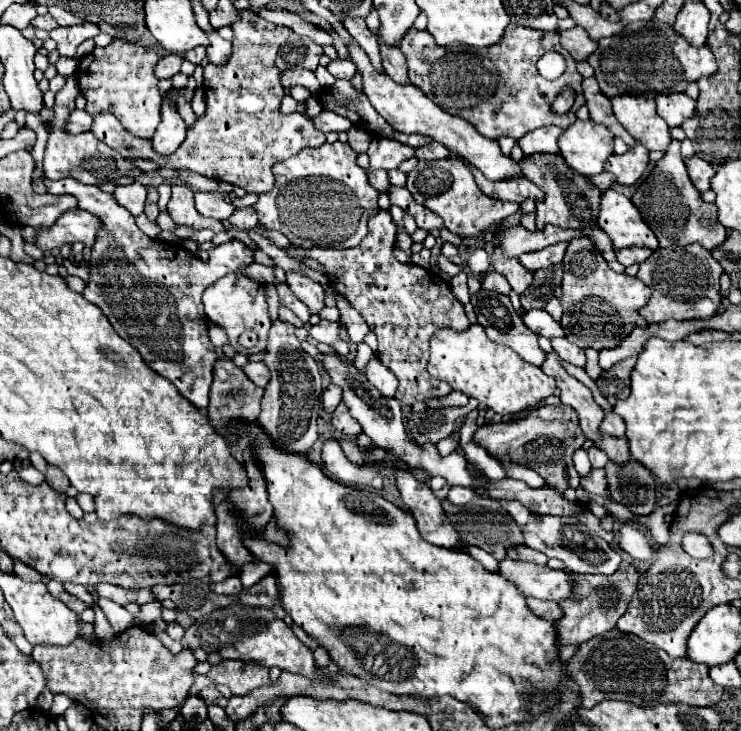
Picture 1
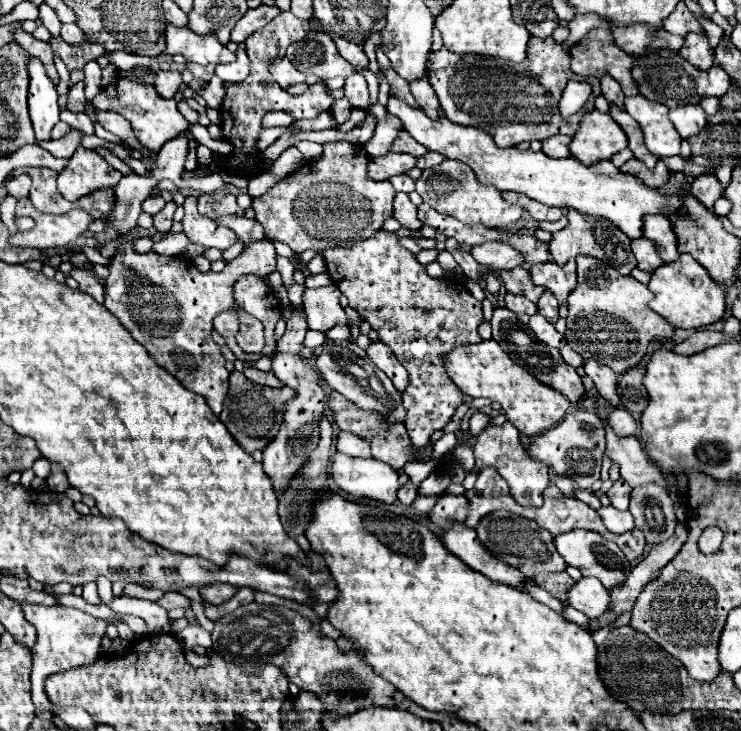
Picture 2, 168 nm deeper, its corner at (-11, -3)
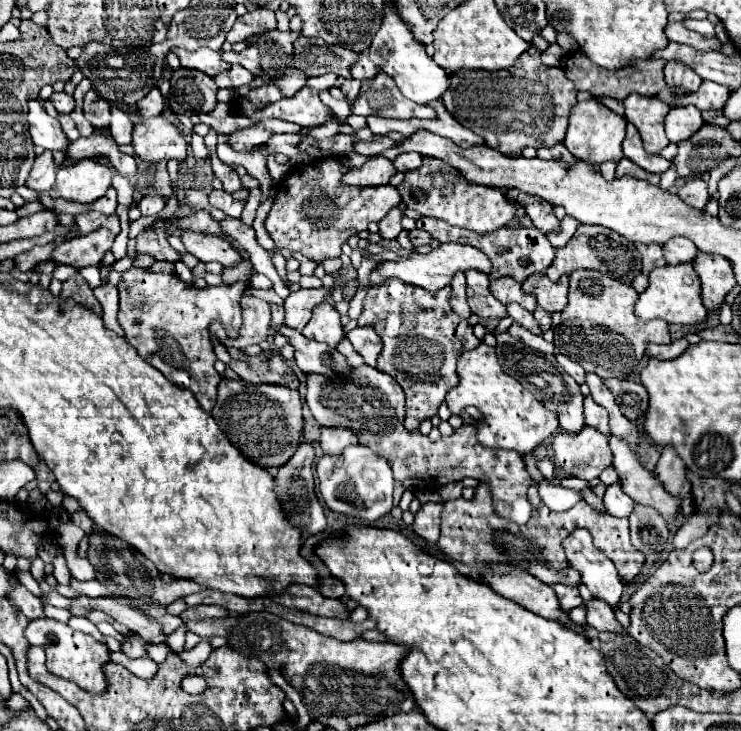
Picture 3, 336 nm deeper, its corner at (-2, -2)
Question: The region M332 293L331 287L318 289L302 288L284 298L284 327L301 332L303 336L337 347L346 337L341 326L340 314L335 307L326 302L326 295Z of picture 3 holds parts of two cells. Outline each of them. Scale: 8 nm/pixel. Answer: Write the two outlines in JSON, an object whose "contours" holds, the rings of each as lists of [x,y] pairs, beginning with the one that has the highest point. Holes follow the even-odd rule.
{"contours":[[[[321,287],[318,289],[302,288],[297,292],[290,293],[284,298],[284,327],[289,327],[292,331],[301,332],[312,316],[312,309],[316,304],[324,302],[326,295],[332,293],[331,287]]],[[[324,301],[313,307],[312,316],[301,334],[316,342],[337,347],[339,341],[346,337],[343,329],[339,312],[333,305]]]]}

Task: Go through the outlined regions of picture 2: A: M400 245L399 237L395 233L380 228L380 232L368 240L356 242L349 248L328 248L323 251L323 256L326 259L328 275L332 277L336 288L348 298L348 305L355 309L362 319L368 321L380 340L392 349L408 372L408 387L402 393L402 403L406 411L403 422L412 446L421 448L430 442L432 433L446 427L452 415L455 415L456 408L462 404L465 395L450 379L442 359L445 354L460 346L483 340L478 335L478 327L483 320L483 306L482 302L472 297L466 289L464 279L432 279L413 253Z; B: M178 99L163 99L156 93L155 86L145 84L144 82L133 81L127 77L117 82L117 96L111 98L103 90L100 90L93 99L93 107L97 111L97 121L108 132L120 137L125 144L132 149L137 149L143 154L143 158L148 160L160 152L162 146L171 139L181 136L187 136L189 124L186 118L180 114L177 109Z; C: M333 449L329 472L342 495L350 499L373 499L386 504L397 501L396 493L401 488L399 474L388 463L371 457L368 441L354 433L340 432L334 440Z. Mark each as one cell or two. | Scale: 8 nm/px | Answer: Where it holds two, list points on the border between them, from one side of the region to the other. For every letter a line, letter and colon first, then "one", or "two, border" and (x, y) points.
A: one
B: two, border (97, 112), (100, 110), (111, 110), (123, 116), (128, 121), (137, 140), (152, 156)
C: two, border (334, 450), (336, 449), (339, 452), (355, 457), (370, 457)

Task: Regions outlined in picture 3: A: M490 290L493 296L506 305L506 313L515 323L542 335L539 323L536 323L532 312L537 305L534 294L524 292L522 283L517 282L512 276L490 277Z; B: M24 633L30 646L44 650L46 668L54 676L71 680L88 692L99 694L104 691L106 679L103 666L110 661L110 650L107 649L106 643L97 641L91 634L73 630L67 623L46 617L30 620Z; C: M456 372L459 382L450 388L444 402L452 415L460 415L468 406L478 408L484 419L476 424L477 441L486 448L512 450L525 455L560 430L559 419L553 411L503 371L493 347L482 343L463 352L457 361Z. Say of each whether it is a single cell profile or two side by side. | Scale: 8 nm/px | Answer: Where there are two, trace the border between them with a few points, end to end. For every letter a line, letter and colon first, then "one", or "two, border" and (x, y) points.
A: two, border (506, 305), (510, 302), (516, 302), (531, 313)
B: one
C: one

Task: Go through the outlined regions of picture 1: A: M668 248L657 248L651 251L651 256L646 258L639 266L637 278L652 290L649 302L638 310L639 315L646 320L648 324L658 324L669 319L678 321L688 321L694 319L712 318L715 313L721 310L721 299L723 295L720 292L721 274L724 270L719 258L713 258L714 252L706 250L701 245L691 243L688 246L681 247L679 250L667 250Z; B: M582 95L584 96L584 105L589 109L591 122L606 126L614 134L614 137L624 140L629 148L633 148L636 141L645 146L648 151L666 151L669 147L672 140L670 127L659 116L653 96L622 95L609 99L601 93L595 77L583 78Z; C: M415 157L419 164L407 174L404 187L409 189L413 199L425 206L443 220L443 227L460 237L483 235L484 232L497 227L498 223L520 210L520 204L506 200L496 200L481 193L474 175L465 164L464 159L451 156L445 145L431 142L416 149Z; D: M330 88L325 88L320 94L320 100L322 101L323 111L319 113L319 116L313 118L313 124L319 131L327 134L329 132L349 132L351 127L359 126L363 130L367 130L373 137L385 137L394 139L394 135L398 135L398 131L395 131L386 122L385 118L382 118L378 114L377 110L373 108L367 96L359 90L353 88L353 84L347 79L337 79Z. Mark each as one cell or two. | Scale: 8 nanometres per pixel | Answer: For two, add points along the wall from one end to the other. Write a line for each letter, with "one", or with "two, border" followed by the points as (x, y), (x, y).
A: one
B: two, border (610, 99), (614, 118), (635, 141)
C: two, border (451, 156), (435, 159), (419, 161)
D: two, border (324, 110), (329, 109), (339, 115), (343, 115), (354, 125)

